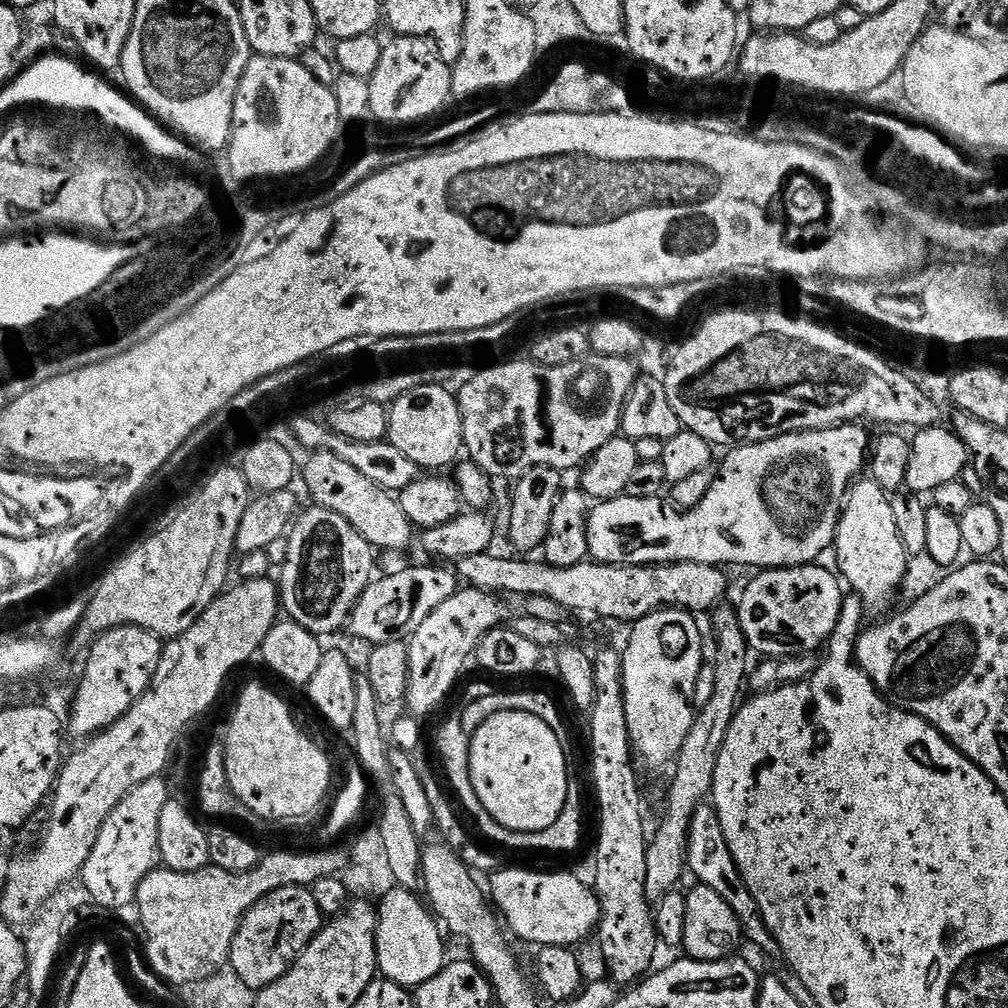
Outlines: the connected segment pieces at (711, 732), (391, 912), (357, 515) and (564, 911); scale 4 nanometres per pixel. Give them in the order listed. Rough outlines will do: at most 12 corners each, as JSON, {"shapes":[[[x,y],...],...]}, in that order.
{"shapes":[[[717,607],[716,681],[692,721],[664,821],[642,856],[643,895],[686,876],[690,822],[709,799],[750,655],[739,611]],[[415,891],[378,901],[376,967],[405,990],[446,963],[441,925]],[[332,452],[302,464],[313,505],[373,549],[400,552],[414,526],[393,493]],[[503,868],[490,900],[511,935],[572,946],[600,921],[564,872]]]}

